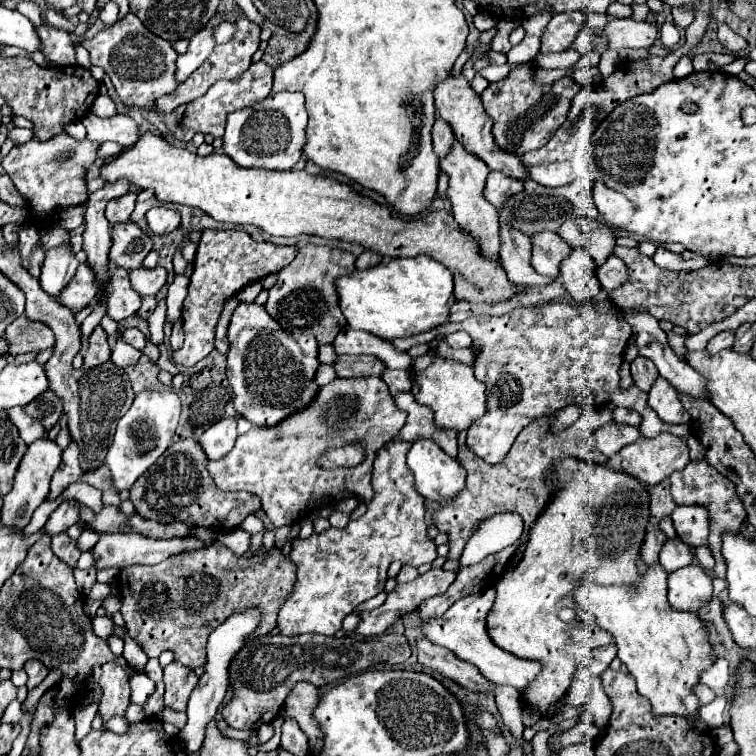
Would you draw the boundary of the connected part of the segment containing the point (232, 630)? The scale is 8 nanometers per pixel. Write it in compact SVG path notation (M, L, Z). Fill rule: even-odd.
M246 607L238 613L232 613L218 629L214 629L208 635L208 661L204 665L204 673L200 675L198 685L194 687L190 701L188 701L188 723L186 727L178 733L178 739L182 741L186 753L196 753L196 749L200 749L200 741L204 739L204 725L216 715L218 705L222 703L228 687L230 687L230 677L228 677L228 667L232 663L232 659L236 657L236 653L246 645L246 641L250 639L250 635L256 631L258 623L262 617L262 609L260 607Z

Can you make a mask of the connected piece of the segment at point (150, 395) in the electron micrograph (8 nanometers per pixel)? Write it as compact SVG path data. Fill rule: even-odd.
M142 391L134 397L132 407L118 421L112 445L108 447L106 465L112 473L112 489L116 493L130 489L136 479L156 461L166 447L172 445L172 435L176 431L180 417L180 397L174 391Z

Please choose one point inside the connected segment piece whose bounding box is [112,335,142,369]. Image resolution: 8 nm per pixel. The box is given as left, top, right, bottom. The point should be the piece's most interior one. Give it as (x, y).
(124, 355)

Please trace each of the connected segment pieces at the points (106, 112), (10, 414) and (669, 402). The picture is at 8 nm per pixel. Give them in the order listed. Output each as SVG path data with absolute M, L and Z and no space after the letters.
M98 95L91 107L91 112L102 118L110 118L116 115L116 104L108 95Z
M12 407L12 409L6 409L4 413L16 425L16 429L20 431L20 437L26 441L26 445L30 445L32 441L42 439L46 435L44 427L38 421L34 421L32 417L28 417L22 407Z
M658 377L648 393L648 405L660 415L666 423L688 423L688 411L684 409L678 391L672 389L670 381L664 377Z

